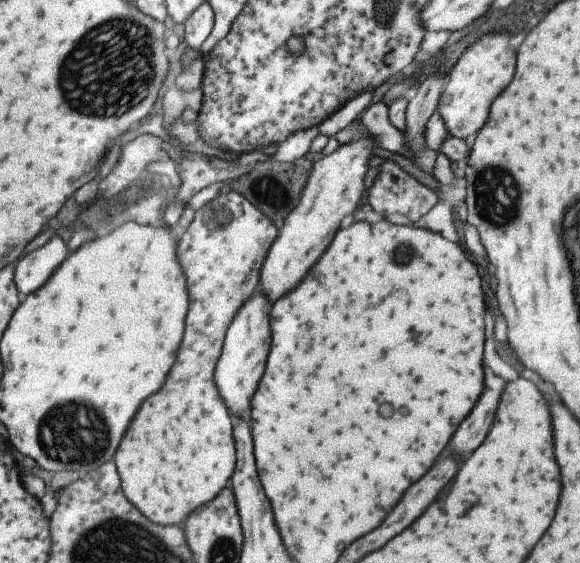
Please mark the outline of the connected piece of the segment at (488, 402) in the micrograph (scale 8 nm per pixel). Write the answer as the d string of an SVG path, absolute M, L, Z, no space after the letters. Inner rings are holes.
M483 368L483 374L485 374L483 392L479 394L473 410L457 426L449 442L449 452L457 458L465 458L473 448L481 444L481 440L487 434L487 426L491 426L493 422L493 412L495 412L501 388L505 386L503 380L495 376L489 368Z

